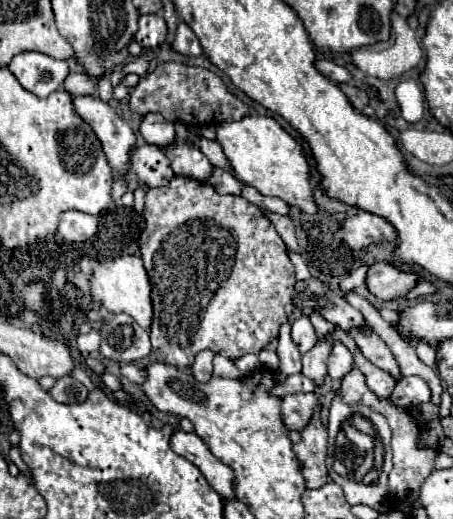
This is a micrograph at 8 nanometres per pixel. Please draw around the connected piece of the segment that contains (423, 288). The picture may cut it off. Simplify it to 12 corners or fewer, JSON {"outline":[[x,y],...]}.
{"outline":[[419,282],[406,295],[415,299],[432,294],[435,286],[430,282]]}

